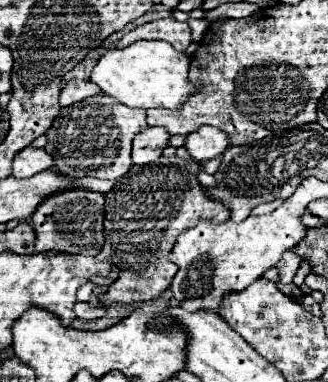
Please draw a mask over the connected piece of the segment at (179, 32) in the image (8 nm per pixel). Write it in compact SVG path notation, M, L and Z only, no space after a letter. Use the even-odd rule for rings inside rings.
M165 17L159 21L151 21L147 25L141 25L133 31L129 31L117 45L117 49L129 47L133 41L139 39L161 39L171 43L177 51L185 51L191 45L191 29L187 23L179 23L173 17Z

